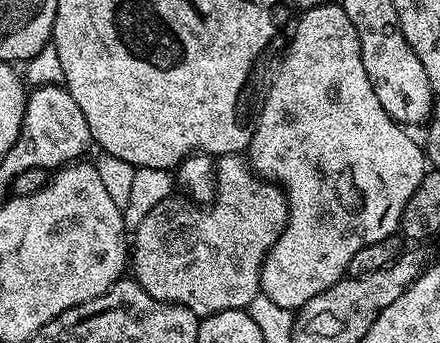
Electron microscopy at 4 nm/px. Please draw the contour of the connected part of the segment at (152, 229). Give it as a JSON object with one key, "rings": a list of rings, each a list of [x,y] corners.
{"rings":[[[243,155],[222,156],[215,161],[215,197],[207,206],[197,206],[191,199],[168,196],[160,200],[140,220],[136,241],[130,244],[130,272],[137,284],[167,304],[189,308],[198,318],[222,310],[247,309],[255,296],[261,295],[260,271],[264,256],[283,234],[288,221],[288,200],[278,184],[257,176]]]}

